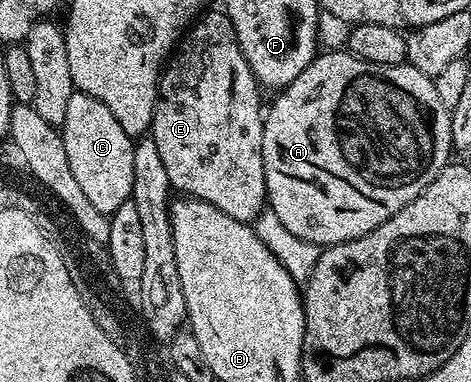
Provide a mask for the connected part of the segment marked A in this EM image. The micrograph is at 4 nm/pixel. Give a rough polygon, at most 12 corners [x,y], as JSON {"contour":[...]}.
{"contour":[[317,54],[267,108],[266,203],[321,249],[454,152],[433,76]]}

